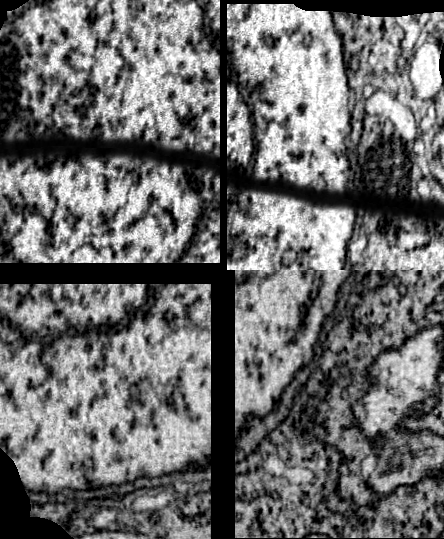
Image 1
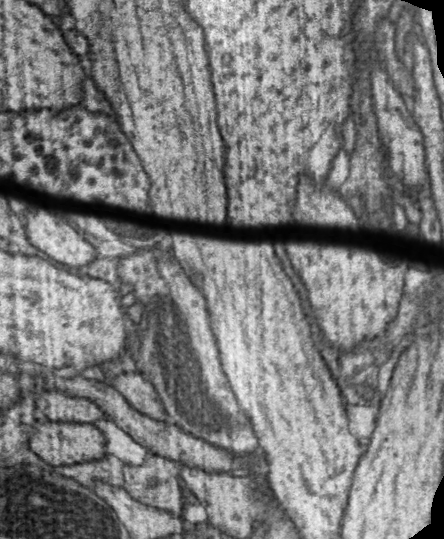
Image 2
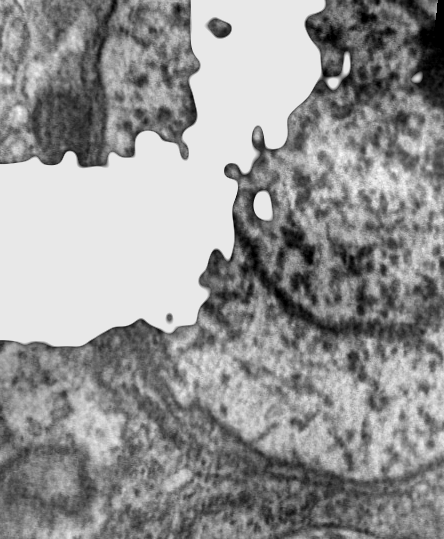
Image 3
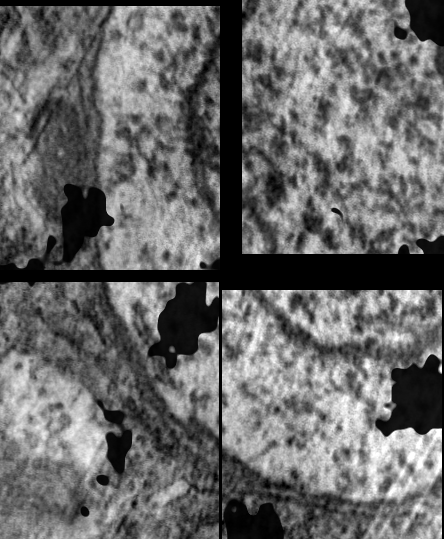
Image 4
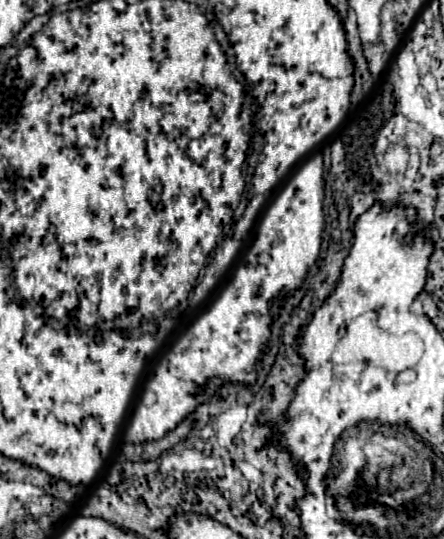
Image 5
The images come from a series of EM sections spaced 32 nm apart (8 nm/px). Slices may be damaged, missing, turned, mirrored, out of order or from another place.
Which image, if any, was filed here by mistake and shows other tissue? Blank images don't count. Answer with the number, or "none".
2

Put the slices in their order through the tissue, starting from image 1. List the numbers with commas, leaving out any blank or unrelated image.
1, 4, 3, 5

